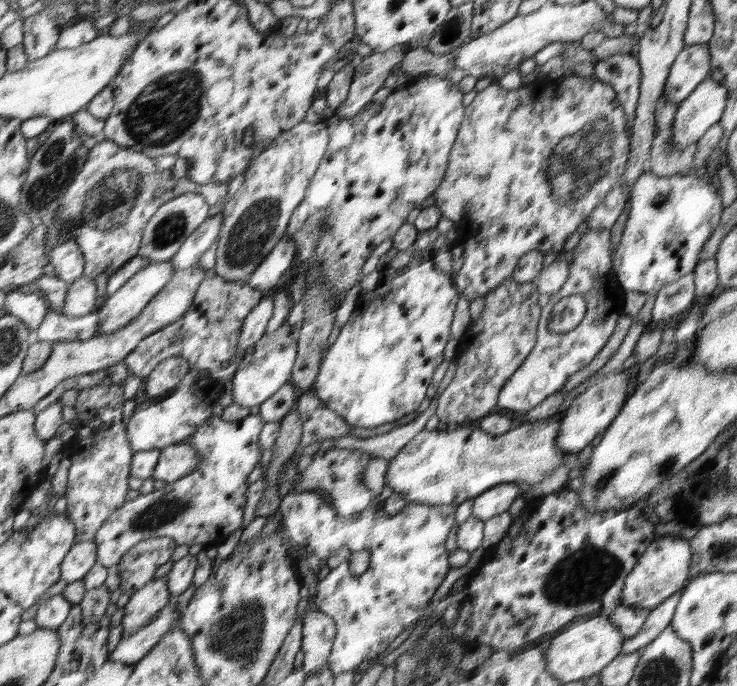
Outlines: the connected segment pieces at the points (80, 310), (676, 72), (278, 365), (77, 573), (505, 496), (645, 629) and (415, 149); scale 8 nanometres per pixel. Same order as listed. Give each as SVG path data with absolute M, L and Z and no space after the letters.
M85 274L71 285L66 299L66 309L62 314L70 317L87 316L101 308L98 299L98 283Z
M707 44L685 46L670 67L663 94L671 102L682 103L711 70L711 51Z
M287 323L277 328L272 334L264 334L252 348L245 351L245 358L240 361L236 374L231 380L233 389L231 395L233 402L243 407L256 410L259 404L268 400L281 386L290 380L290 374L294 374L292 366L295 366L296 342L292 340L294 332L290 332Z
M94 540L80 542L68 553L63 562L63 580L75 583L85 580L99 563L99 544Z
M504 483L484 491L478 498L473 499L472 516L486 521L500 512L506 512L510 504L518 498L520 490L516 483Z
M682 590L675 592L670 599L664 600L658 607L653 608L651 614L647 616L646 622L639 628L638 634L625 639L623 648L620 649L620 655L632 654L632 652L636 653L640 649L644 649L665 628L671 626L671 620L681 594Z
M423 74L421 79L412 79L409 83L403 85L401 88L394 88L391 94L381 103L371 102L361 113L356 114L355 117L344 118L338 114L334 114L327 120L327 129L329 134L328 146L326 147L324 156L320 161L320 166L316 170L308 188L306 188L306 194L304 199L295 212L292 212L288 228L284 232L284 237L290 237L294 243L296 243L296 258L300 260L300 272L299 274L305 276L305 272L311 268L313 262L319 262L319 276L323 276L323 280L329 282L331 286L331 294L337 294L340 301L344 301L344 296L354 284L358 284L363 278L360 276L362 272L362 266L366 262L366 258L374 252L374 246L378 246L380 242L384 242L386 238L390 238L392 234L396 235L396 232L404 224L406 216L416 208L421 206L422 202L440 186L442 179L447 174L446 164L448 164L448 154L450 154L452 145L456 140L456 134L458 134L458 128L460 128L460 122L462 122L464 116L464 106L462 106L462 94L458 90L458 85L454 84L454 94L452 94L452 82L445 74Z

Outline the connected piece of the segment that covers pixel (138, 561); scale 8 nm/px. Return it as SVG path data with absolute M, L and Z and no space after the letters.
M161 536L144 540L127 552L116 566L121 574L123 592L133 596L155 581L158 571L170 567L176 546L172 537Z

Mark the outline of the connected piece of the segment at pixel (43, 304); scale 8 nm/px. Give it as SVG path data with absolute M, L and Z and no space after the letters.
M21 289L7 293L5 309L9 315L18 316L36 332L50 314L48 300L42 298L42 292L36 289Z

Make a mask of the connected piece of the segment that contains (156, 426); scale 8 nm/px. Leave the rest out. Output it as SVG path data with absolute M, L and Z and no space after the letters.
M192 371L185 375L180 388L176 387L171 395L164 398L164 402L154 403L150 408L138 405L127 425L135 453L153 449L163 452L166 448L187 441L197 431L196 426L202 426L204 420L211 418L212 408L220 398L220 392L222 388L210 376L206 376L206 371L198 371L198 378L196 378L196 371Z

